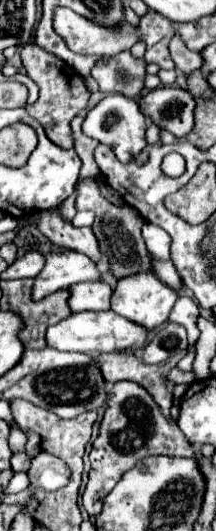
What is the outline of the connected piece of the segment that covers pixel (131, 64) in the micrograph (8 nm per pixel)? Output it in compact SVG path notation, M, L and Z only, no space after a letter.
M121 51L117 57L99 61L91 75L103 93L121 93L125 97L137 99L143 89L145 61L135 59L129 51Z

